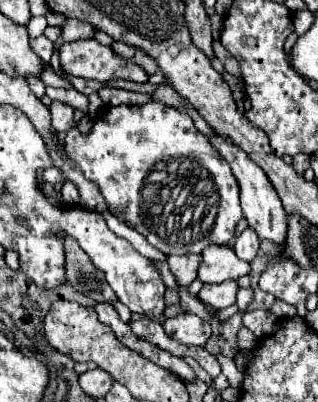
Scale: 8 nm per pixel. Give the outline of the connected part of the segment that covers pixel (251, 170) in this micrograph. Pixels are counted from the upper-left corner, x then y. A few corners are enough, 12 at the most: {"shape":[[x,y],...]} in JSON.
{"shape":[[229,139],[209,141],[239,181],[245,219],[281,245],[287,213],[269,179]]}

